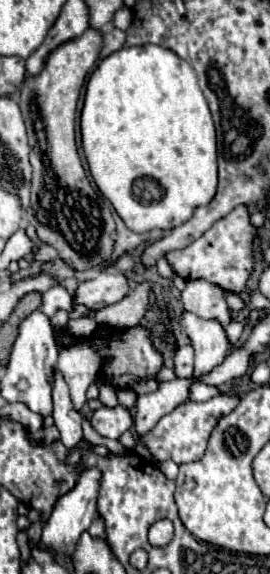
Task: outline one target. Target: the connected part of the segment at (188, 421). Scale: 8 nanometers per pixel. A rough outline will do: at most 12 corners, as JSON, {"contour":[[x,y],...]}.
{"contour":[[239,398],[185,402],[139,442],[157,460],[199,460]]}

